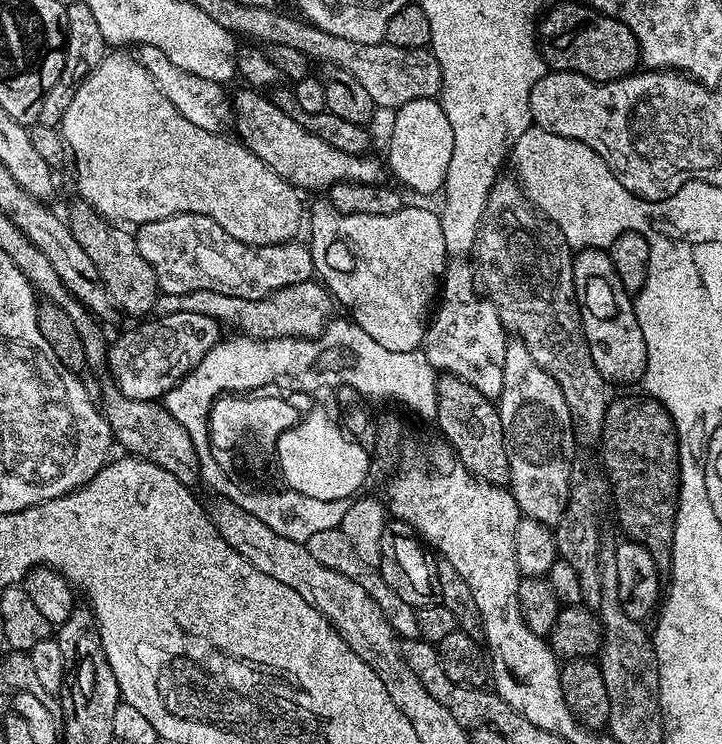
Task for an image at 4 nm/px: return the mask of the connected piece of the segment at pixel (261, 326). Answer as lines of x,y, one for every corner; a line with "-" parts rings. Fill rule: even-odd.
311,279
303,280
295,288
280,291
280,295
273,297
273,300
257,305
229,299
225,296
215,296
208,292
200,292
188,297
160,294
156,298
155,311
166,315
177,314
179,311
196,311
198,314
209,315
210,318
219,321
221,325
229,324
232,327
230,329
237,333
255,340
268,340
283,336
311,338
322,335
333,319
332,306
334,307
334,299
331,293
324,284

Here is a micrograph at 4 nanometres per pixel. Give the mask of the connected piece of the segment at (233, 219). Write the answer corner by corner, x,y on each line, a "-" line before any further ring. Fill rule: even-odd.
109,51
105,55
104,61
85,80
81,80
76,85
74,98
70,98
70,106
66,106
66,114
58,125
60,135
63,136
71,155
73,152
80,159
80,192
84,195
81,197
91,204
105,220
123,222
128,226
139,226
146,222
154,222
158,218
170,218
180,214
202,214
206,218
214,218
214,222
218,222
218,226
222,226
222,230
226,230
226,234
230,234
230,238
238,238
238,242
266,246
267,244
286,244
295,241
297,239
296,231
300,228
301,193
287,180
283,180
277,172
270,170
270,166
266,166
262,162
262,158
258,158
243,144
235,139
232,141
227,140
224,136
219,136
216,133
219,131
212,128
194,126
194,122
182,118
182,114
178,114
178,110
174,110
170,98
166,98
166,94
162,94
162,90
158,90
154,78
150,78
150,74
140,64
139,59
135,55
127,56
124,52
127,51

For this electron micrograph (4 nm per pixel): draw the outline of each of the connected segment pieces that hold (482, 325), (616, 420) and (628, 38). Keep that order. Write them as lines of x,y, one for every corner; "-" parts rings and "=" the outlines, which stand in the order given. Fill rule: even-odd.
449,259
444,270
444,277
439,289
438,303
428,321
422,351
430,366
437,373
457,376
462,382
470,382
488,400
495,401
502,394
502,362
506,362
506,346
509,337
498,310
483,295
476,282
476,269
467,259
=
642,398
613,399
604,415
600,447
602,462
612,486
616,518
629,541
646,548
654,558
655,566
664,574
671,569
674,518
676,517
677,490
680,485
680,463
677,462
676,428
668,412
656,400
=
556,2
543,13
538,24
538,47
549,69
577,72
597,80
599,84
607,80
621,80
622,77
635,73
640,64
640,47
630,26
588,8
582,2

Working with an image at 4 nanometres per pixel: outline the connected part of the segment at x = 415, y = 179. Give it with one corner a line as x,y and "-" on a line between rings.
435,97
412,99
395,109
393,116
386,155
389,171
393,171
404,185
420,194
439,193
449,172
454,150
454,132
444,107

